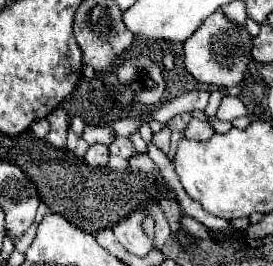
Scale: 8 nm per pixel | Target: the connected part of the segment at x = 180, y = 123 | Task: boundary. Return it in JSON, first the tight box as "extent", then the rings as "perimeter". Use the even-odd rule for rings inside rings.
{"extent":[167,114,191,132],"perimeter":[[[179,114],[179,116],[175,116],[175,118],[171,118],[171,120],[167,122],[167,128],[173,130],[173,132],[183,132],[189,120],[191,120],[189,114]]]}

